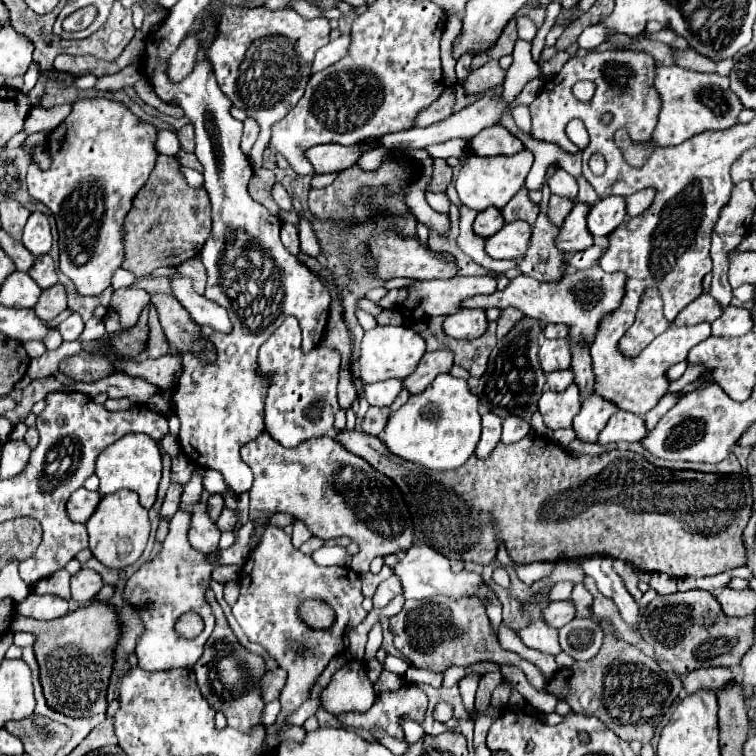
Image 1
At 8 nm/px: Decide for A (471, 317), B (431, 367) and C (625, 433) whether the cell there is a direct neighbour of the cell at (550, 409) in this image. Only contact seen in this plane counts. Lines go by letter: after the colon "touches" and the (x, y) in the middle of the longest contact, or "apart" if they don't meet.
A: apart
B: apart
C: apart

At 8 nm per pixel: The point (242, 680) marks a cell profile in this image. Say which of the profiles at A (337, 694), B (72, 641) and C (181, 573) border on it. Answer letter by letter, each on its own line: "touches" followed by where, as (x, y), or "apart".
A: apart
B: apart
C: touches (212, 629)

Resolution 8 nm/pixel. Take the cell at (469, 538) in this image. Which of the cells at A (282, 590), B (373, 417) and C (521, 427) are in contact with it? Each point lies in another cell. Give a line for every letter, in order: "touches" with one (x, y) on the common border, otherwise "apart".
A: apart
B: touches (368, 433)
C: touches (516, 441)

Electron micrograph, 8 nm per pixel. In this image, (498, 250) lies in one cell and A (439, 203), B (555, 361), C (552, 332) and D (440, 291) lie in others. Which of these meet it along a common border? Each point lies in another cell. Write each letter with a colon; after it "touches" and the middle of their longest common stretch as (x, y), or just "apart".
A: apart
B: apart
C: apart
D: apart

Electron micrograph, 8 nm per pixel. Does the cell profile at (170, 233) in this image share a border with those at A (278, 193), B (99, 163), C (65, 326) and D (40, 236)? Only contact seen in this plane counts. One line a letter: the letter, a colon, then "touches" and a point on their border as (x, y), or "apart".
A: apart
B: touches (130, 209)
C: apart
D: apart

